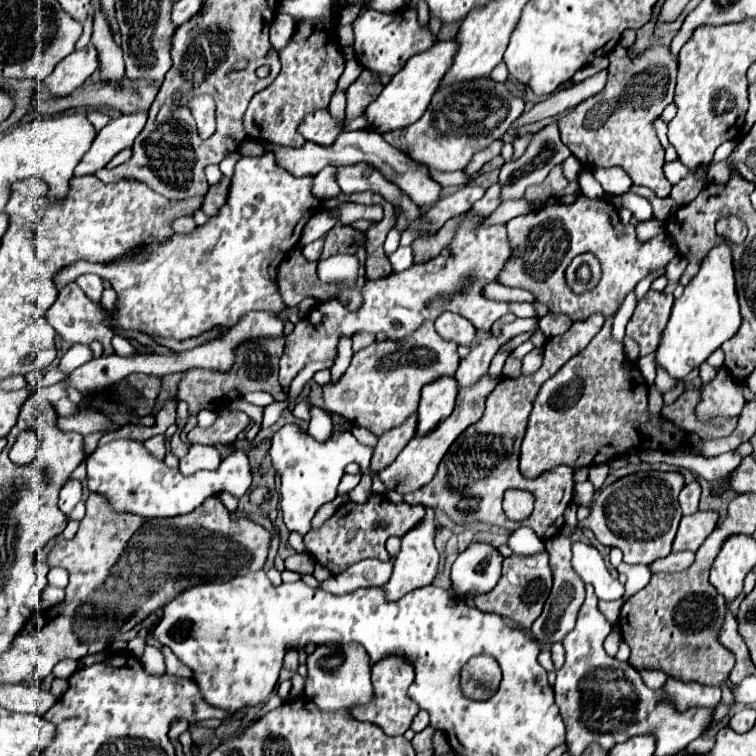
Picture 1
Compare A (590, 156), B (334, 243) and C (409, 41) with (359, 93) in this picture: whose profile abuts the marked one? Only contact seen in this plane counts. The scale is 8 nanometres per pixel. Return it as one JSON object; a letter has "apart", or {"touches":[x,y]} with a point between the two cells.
{"A":"apart","B":"apart","C":{"touches":[371,71]}}

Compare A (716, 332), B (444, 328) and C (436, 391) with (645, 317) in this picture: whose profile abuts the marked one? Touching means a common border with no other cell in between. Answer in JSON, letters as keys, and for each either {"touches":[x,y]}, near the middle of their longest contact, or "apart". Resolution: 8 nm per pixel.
{"A":{"touches":[665,326]},"B":"apart","C":"apart"}

